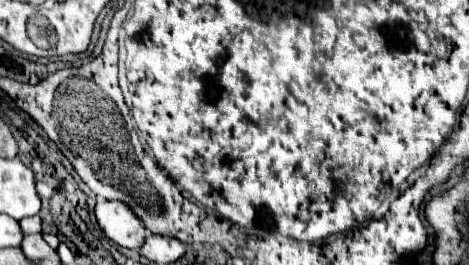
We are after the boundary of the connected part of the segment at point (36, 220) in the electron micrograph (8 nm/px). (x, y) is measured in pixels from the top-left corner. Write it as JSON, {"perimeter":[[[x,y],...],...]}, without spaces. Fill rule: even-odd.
{"perimeter":[[[31,216],[31,218],[23,218],[21,222],[21,230],[23,234],[33,234],[33,232],[41,232],[41,216]]]}

